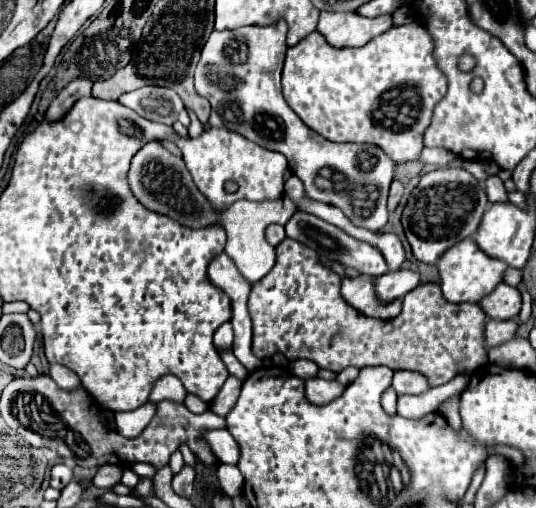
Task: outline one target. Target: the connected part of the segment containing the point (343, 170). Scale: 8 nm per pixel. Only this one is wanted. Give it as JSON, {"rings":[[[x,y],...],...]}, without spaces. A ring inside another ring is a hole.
{"rings":[[[285,20],[269,26],[211,32],[195,70],[195,90],[211,102],[209,124],[229,128],[263,148],[281,152],[289,162],[289,170],[303,182],[309,200],[341,208],[355,226],[381,230],[387,224],[387,192],[395,164],[373,144],[329,142],[297,118],[281,94],[281,66],[287,52],[285,36]]]}

